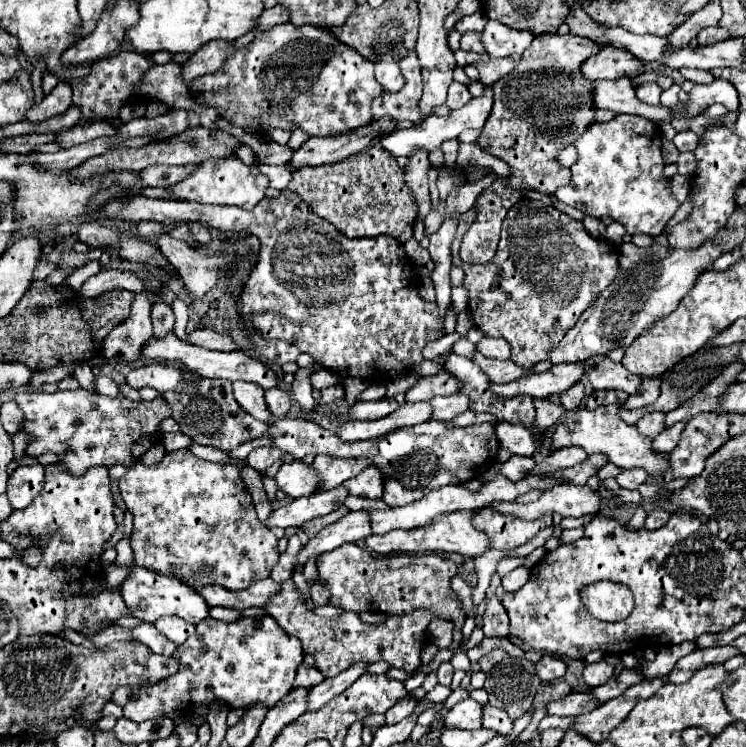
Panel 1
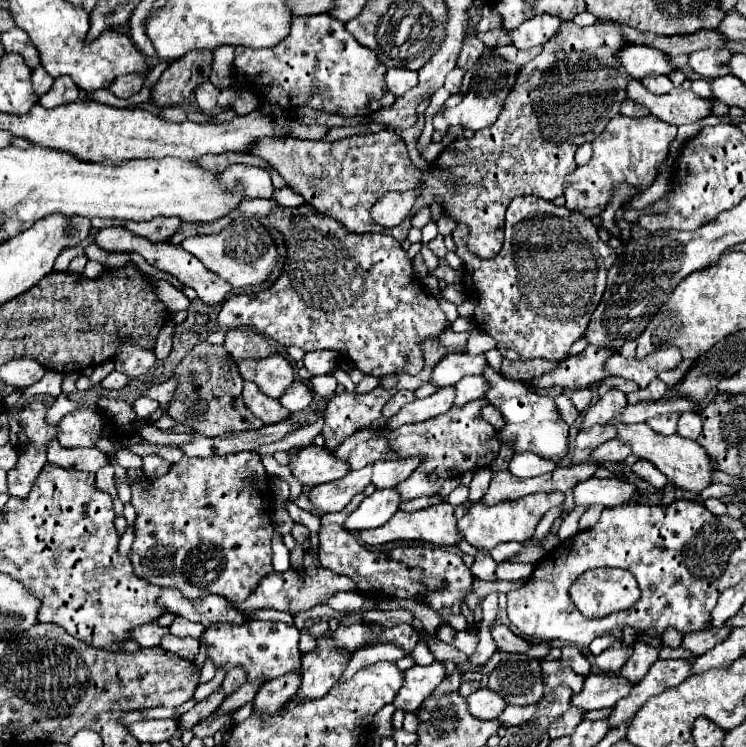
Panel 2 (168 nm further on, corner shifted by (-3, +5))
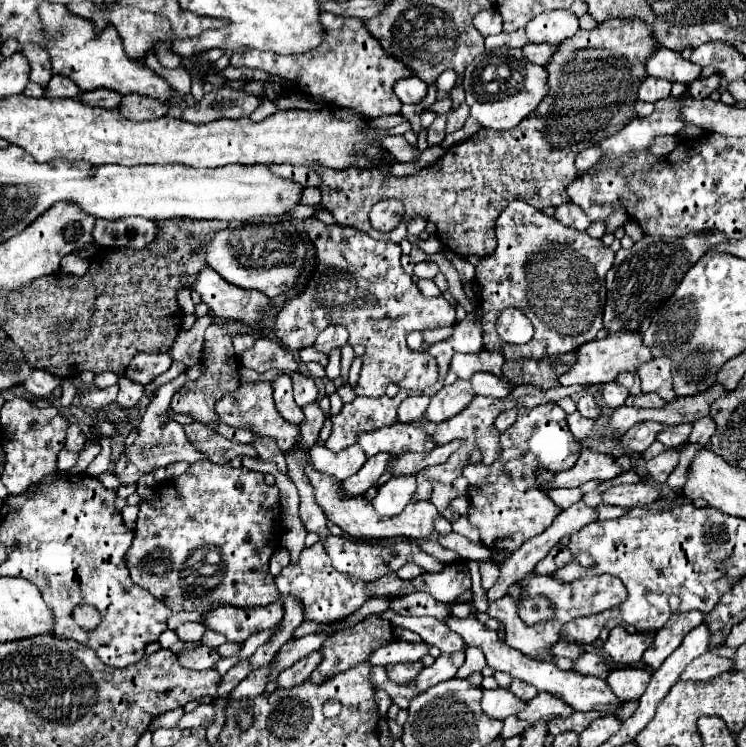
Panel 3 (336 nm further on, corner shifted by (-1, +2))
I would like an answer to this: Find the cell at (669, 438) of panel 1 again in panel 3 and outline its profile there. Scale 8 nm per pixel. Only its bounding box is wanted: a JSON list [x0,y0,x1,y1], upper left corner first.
[690,417,716,445]

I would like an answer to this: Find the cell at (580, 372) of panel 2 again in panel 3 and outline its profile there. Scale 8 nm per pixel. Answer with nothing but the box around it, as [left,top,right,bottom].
[560,331,652,385]

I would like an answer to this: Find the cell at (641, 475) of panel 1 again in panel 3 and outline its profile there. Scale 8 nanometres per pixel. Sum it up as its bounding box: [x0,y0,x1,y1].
[646,449,678,483]

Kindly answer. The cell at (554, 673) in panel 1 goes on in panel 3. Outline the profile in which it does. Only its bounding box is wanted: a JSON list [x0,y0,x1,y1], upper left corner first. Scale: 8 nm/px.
[574,653,612,679]

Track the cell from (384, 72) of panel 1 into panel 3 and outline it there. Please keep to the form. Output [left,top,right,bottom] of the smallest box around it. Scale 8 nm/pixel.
[396,77,426,105]

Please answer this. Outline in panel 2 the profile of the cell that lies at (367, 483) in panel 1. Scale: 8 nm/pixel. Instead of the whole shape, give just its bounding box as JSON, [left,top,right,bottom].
[372,458,420,490]

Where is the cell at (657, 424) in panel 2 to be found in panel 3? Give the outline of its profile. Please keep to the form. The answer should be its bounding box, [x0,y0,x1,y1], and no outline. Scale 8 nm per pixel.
[658,423,692,449]

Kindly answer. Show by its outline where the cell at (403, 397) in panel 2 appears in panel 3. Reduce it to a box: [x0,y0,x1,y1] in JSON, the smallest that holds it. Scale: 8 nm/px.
[398,395,430,423]

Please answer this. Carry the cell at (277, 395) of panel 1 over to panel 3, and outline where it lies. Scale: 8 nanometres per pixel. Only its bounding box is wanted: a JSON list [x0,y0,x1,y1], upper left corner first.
[292,371,318,407]

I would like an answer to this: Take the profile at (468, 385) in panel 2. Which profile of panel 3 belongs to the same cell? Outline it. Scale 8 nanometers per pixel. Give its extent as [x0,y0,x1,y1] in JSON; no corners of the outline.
[472,371,514,397]

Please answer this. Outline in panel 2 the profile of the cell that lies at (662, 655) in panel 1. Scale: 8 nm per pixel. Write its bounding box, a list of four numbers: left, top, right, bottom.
[682,628,730,656]

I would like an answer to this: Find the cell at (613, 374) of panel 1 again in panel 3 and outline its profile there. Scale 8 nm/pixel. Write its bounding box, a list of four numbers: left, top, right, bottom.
[636,357,676,401]

